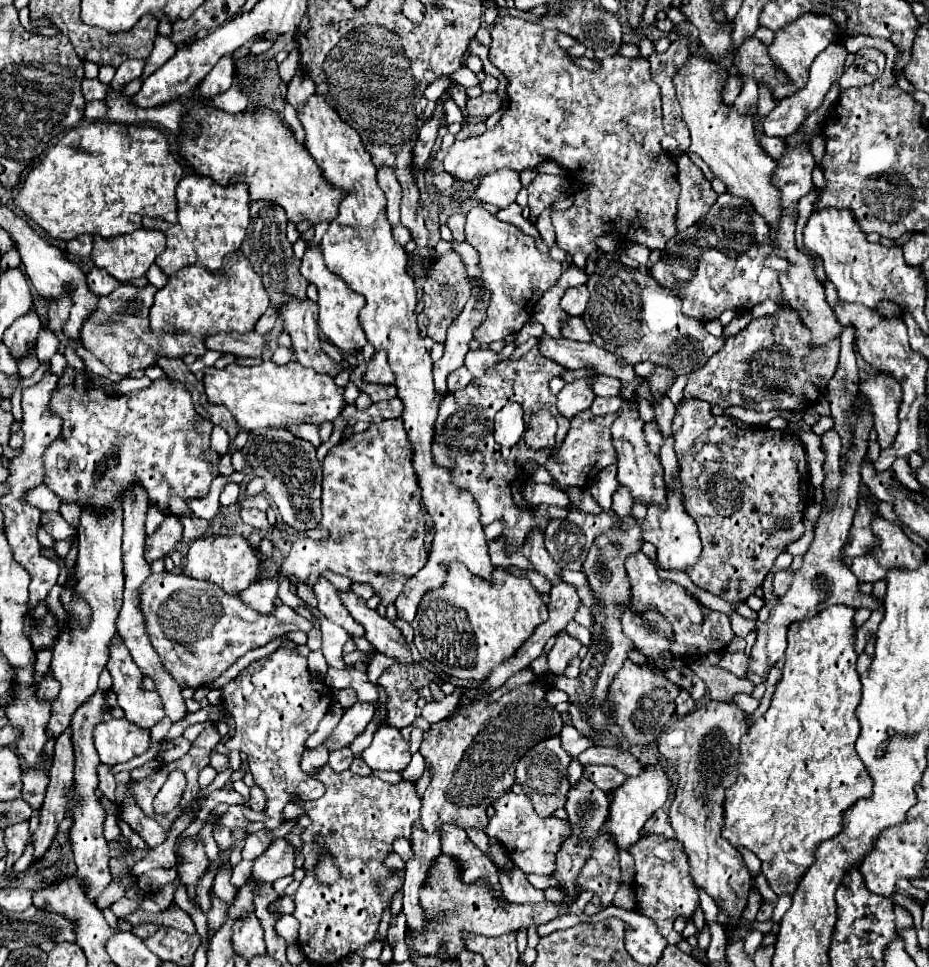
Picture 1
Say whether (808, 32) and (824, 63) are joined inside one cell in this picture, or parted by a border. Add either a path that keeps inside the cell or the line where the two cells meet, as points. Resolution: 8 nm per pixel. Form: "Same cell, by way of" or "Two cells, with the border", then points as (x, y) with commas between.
Two cells, with the border (778, 100), (790, 97), (803, 89), (807, 84), (810, 66), (813, 64), (815, 57), (821, 51), (828, 49), (833, 43), (841, 40)

